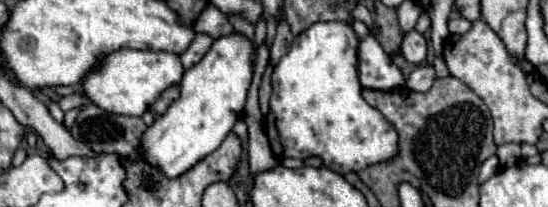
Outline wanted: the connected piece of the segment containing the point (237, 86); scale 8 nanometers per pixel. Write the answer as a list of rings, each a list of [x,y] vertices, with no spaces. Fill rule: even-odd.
[[[233,32],[217,38],[201,62],[185,70],[179,100],[147,128],[147,138],[143,138],[143,146],[139,146],[139,150],[147,150],[151,162],[159,162],[159,168],[169,178],[177,178],[195,166],[195,162],[215,152],[235,122],[243,118],[247,90],[253,80],[253,54],[255,42]]]

